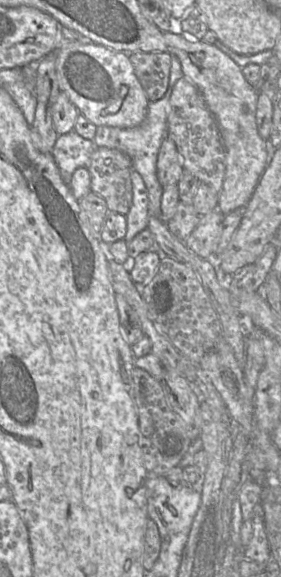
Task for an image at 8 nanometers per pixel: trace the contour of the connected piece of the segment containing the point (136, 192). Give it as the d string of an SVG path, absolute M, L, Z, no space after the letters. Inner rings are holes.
M132 170L131 174L133 200L126 214L127 232L124 241L129 243L137 234L147 229L149 219L149 198L142 176Z

